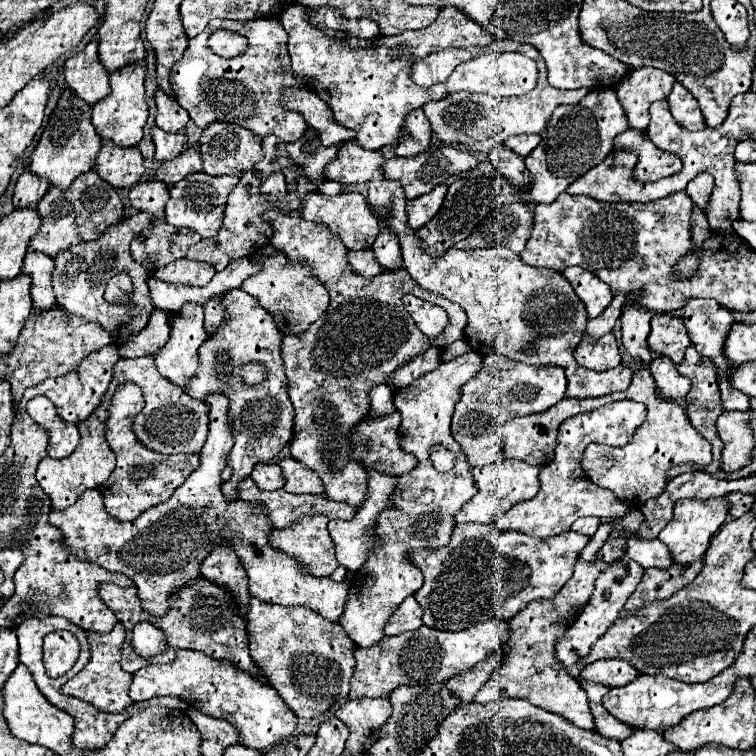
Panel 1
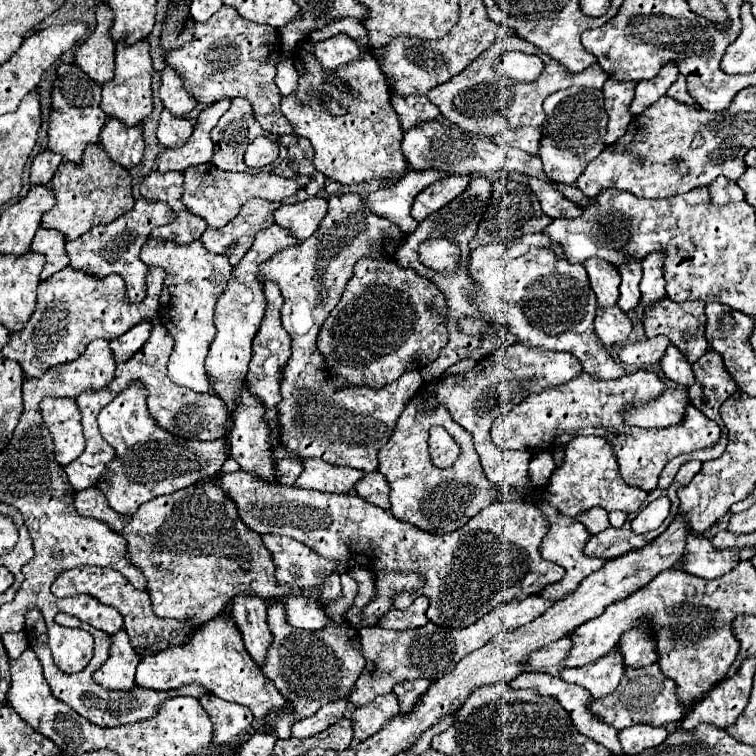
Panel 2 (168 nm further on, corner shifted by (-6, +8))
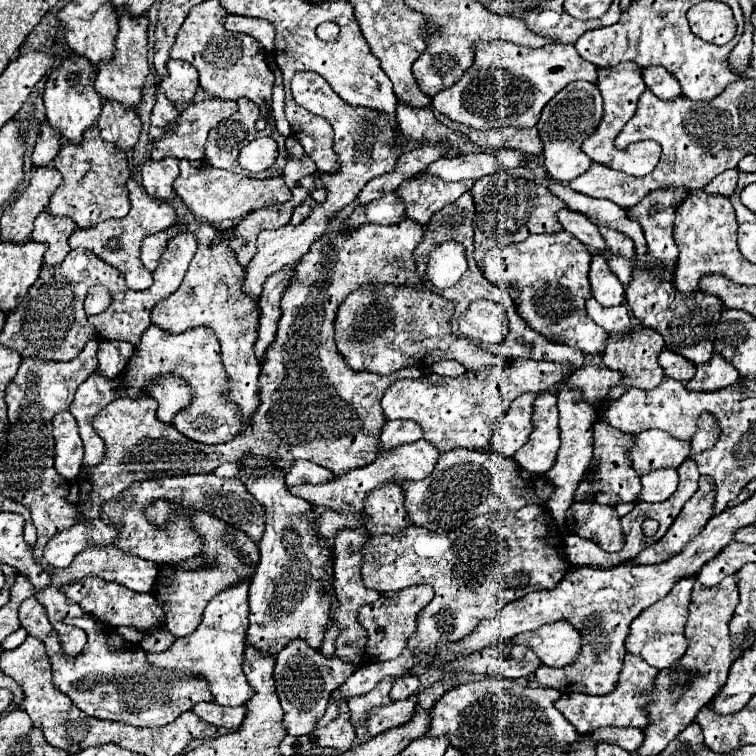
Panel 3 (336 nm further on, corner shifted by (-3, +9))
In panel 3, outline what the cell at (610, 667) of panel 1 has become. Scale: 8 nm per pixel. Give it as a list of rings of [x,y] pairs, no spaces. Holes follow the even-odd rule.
[[[686,577],[686,579],[678,581],[664,599],[660,599],[658,603],[654,603],[654,607],[648,607],[646,611],[642,611],[642,615],[638,615],[638,619],[634,619],[634,623],[630,625],[630,633],[626,637],[628,653],[642,657],[648,665],[652,665],[656,669],[670,667],[674,661],[678,661],[684,655],[686,639],[684,639],[682,627],[688,619],[692,583],[694,583],[694,577]]]

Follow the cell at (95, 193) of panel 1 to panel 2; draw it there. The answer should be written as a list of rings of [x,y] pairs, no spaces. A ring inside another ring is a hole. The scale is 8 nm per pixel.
[[[87,144],[81,164],[63,162],[49,182],[49,188],[57,194],[57,202],[49,212],[43,214],[41,226],[61,230],[67,240],[73,240],[99,224],[113,222],[115,218],[129,212],[135,204],[129,170],[113,162],[101,144]]]

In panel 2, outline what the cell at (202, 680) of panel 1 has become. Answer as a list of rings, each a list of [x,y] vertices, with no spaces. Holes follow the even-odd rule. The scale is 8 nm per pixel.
[[[223,610],[213,620],[205,622],[187,644],[161,650],[153,656],[141,658],[137,666],[135,682],[153,690],[175,690],[183,684],[203,684],[213,696],[243,704],[251,708],[255,718],[265,718],[271,708],[283,710],[287,700],[277,692],[275,684],[261,672],[243,646],[239,628],[235,626],[231,612]]]

